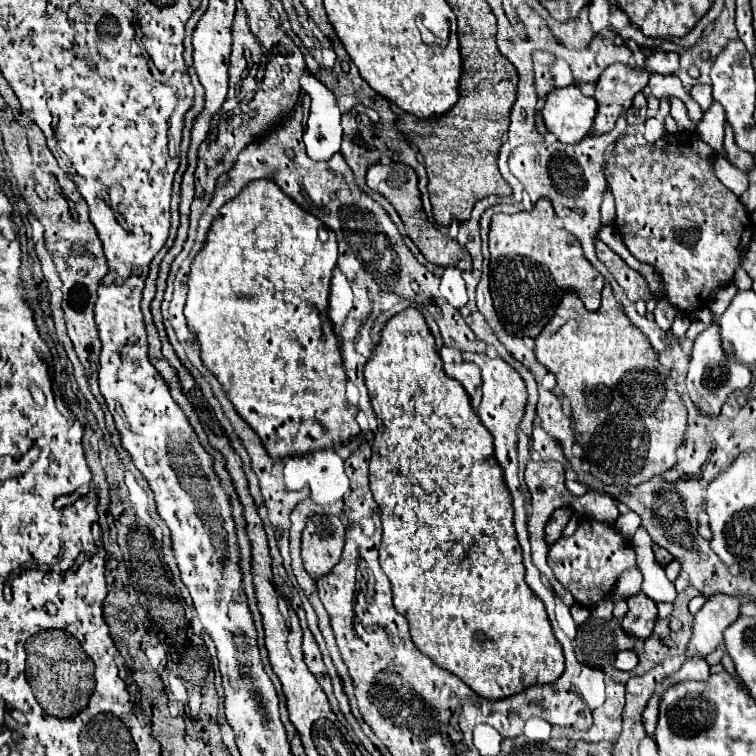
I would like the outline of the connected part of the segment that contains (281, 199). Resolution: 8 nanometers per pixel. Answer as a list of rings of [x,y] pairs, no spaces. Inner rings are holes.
[[[256,179],[256,181],[248,183],[240,191],[238,197],[234,197],[232,201],[228,201],[220,209],[220,215],[212,223],[202,251],[196,253],[196,257],[192,261],[192,267],[190,267],[188,301],[186,301],[186,307],[184,307],[184,315],[186,315],[188,327],[194,331],[196,339],[200,343],[202,363],[216,375],[216,379],[220,381],[226,397],[230,399],[230,403],[234,405],[238,415],[256,431],[256,435],[262,439],[262,445],[264,445],[266,453],[274,461],[282,461],[288,455],[290,457],[308,455],[308,453],[314,453],[318,449],[328,449],[328,447],[334,447],[334,445],[340,445],[340,443],[348,443],[348,441],[352,441],[354,437],[360,435],[360,427],[356,423],[358,407],[354,407],[346,401],[346,373],[342,369],[340,351],[338,351],[338,345],[336,345],[336,339],[334,339],[334,333],[332,333],[332,323],[330,323],[328,313],[326,313],[326,309],[328,309],[328,289],[330,289],[332,269],[336,267],[336,257],[338,257],[336,237],[334,235],[329,237],[329,229],[317,217],[314,217],[308,211],[302,211],[302,207],[298,207],[292,199],[288,199],[288,195],[284,195],[272,179]],[[334,427],[336,427],[336,433],[338,433],[338,439],[328,437],[328,431],[334,431]]]

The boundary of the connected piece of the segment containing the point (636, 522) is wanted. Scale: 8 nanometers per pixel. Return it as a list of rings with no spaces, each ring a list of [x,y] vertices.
[[[626,513],[626,515],[620,515],[616,521],[614,521],[614,527],[618,529],[618,533],[626,539],[632,539],[636,529],[640,527],[640,517],[636,513]]]

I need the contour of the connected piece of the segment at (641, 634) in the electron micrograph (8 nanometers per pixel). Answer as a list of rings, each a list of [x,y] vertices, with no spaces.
[[[638,593],[628,599],[628,613],[622,619],[622,631],[638,641],[646,641],[652,635],[656,621],[656,601]]]

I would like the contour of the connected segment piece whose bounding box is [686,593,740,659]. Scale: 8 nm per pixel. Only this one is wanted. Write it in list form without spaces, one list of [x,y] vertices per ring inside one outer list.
[[[712,595],[694,615],[692,637],[686,647],[686,659],[706,657],[724,643],[724,631],[738,617],[740,601],[730,595]]]

